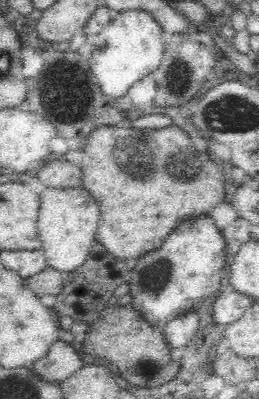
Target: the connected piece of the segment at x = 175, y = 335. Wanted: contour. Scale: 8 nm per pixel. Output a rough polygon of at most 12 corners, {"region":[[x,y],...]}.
{"region":[[198,309],[164,323],[172,349],[181,351],[198,333]]}

